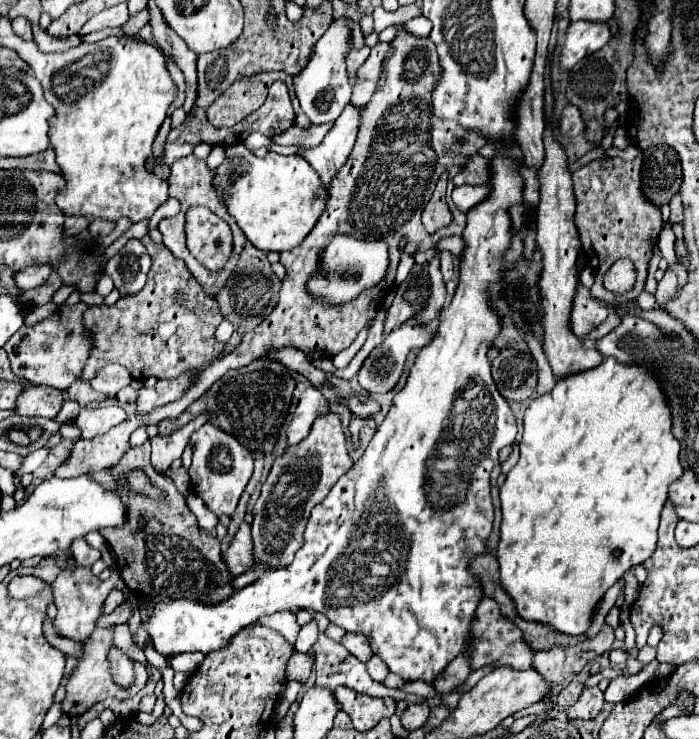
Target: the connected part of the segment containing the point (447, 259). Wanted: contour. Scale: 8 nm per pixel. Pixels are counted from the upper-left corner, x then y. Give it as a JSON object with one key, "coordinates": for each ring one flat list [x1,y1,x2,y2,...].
{"coordinates":[[442,250,440,254,440,268,442,268,442,274,444,274,444,280,450,280,452,274,454,274,454,254,448,252,448,250]]}

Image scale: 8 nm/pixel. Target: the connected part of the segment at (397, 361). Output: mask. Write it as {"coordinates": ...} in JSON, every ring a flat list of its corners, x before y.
{"coordinates":[[406,322,392,330,380,346,376,346,364,360,358,372,358,382,368,392,386,392,398,382,406,356,412,348,422,348,432,340,432,334,424,326]]}

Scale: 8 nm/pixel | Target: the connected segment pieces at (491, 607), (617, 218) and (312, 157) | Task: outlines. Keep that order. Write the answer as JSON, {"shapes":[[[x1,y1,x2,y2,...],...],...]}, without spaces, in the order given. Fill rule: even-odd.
{"shapes":[[[482,598,478,610,476,610,476,620,472,622,472,642,474,644,474,654,472,654,472,670,478,670,480,666,494,664,494,666,512,666,516,670,526,670,532,666,532,650,528,644,522,640,522,630,500,612,500,606,492,598]],[[642,154,632,162,622,158,594,160,572,172,576,194,576,228,582,252,594,270,592,296,606,304,622,304,634,300,642,290,652,256,652,244,662,230,662,214,656,204,648,202,642,192],[630,258,636,266,636,284,630,292,614,294,604,288,604,272,618,260]],[[348,104,344,108,344,112,340,114,340,118,336,118,330,132,324,136,322,144,318,144,316,148,304,150,300,154,314,166,314,170,320,174,326,188,328,188,332,176,336,174,336,170,346,162,346,158,356,142,362,110,364,110,364,106,358,108,358,106]]]}

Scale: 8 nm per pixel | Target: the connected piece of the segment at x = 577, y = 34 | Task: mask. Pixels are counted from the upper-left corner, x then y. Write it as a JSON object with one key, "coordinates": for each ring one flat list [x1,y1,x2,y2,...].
{"coordinates":[[572,22,562,46,560,66,570,70,578,60,604,48,610,40,612,32,608,22]]}

